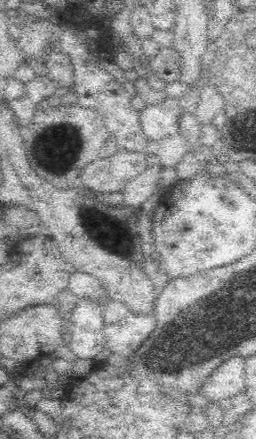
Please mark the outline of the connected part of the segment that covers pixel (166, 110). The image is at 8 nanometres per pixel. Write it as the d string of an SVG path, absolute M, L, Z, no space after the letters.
M170 94L160 103L146 106L143 111L137 111L137 120L139 120L139 128L141 133L149 139L163 139L167 135L177 133L177 117L181 113L177 103L180 100L172 97Z

